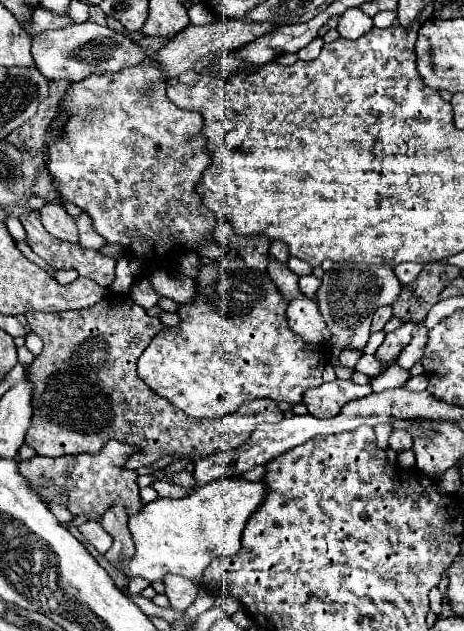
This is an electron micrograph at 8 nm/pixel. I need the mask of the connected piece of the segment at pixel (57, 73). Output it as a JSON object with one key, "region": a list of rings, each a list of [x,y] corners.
{"region":[[[94,22],[70,24],[66,28],[34,34],[32,56],[36,66],[48,80],[70,80],[70,82],[84,80],[90,74],[114,72],[130,64],[140,64],[146,58],[144,50],[132,38],[116,34],[108,26],[100,26]]]}

